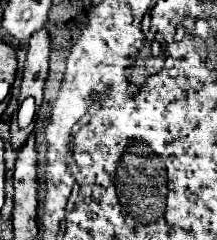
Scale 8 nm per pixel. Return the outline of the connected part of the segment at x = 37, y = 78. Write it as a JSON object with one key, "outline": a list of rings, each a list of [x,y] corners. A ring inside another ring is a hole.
{"outline":[[[45,29],[37,31],[27,45],[27,59],[23,65],[23,77],[21,77],[21,93],[19,103],[27,97],[33,97],[35,103],[41,103],[43,99],[43,85],[49,71],[49,35]]]}

